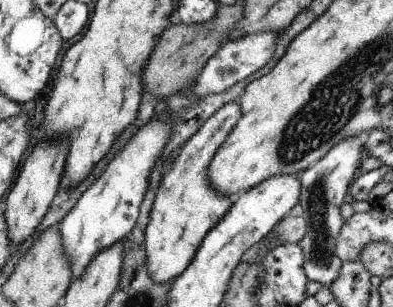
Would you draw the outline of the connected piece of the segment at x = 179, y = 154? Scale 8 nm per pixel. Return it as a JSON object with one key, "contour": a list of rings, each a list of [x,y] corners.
{"contour":[[[237,102],[226,103],[212,113],[176,152],[169,171],[162,175],[143,234],[145,271],[152,283],[166,284],[188,266],[204,235],[223,217],[232,197],[216,194],[207,183],[207,166],[239,119]]]}

